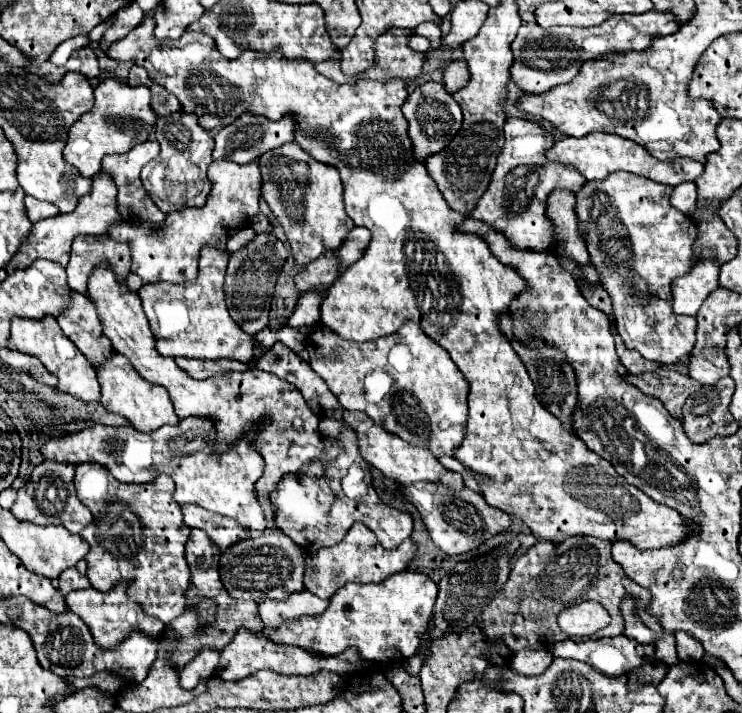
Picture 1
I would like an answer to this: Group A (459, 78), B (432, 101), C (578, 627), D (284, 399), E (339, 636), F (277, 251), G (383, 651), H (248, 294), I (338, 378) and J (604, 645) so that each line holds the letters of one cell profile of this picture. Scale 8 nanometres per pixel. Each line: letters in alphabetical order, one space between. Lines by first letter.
A
B
C
D
E G
F H
I
J

